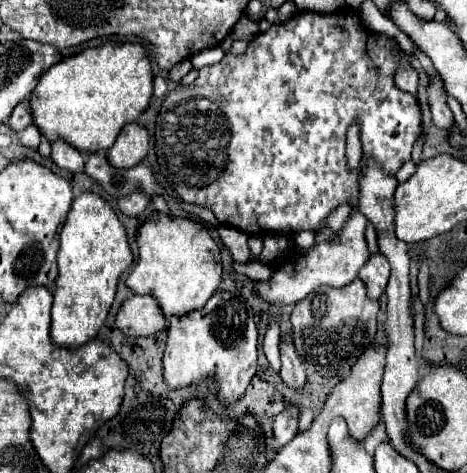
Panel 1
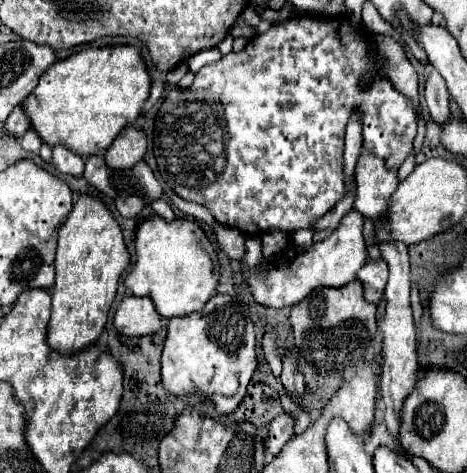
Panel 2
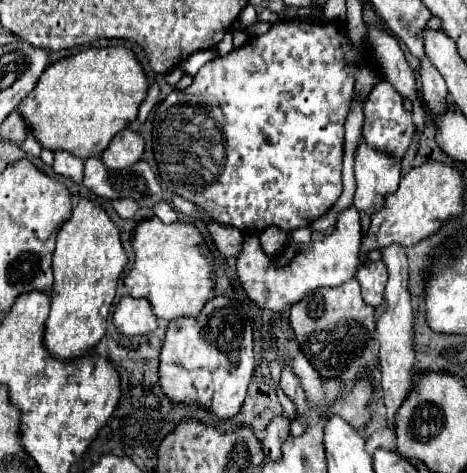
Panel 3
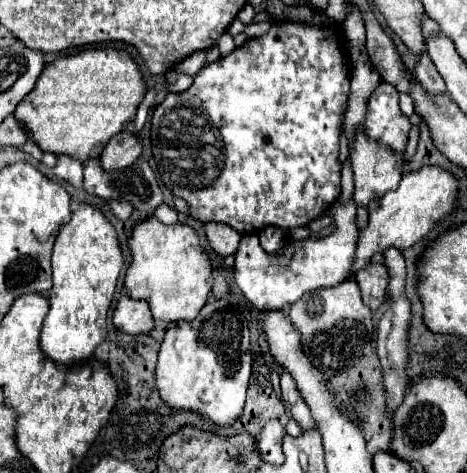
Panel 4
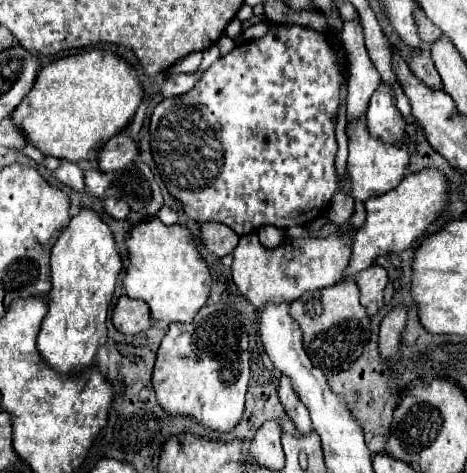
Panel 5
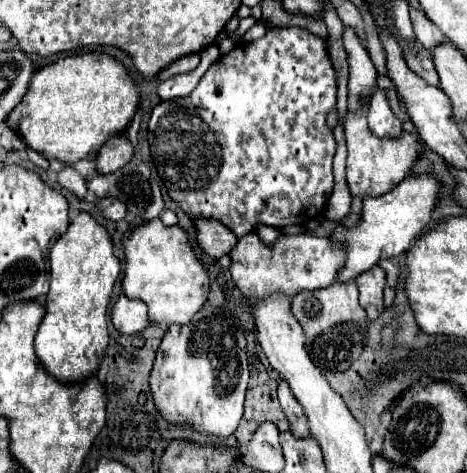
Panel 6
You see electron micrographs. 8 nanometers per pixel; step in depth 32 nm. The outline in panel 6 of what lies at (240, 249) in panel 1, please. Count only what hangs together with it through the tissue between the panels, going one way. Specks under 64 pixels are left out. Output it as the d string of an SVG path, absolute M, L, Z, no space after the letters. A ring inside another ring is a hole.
M196 220L196 228L200 248L214 258L230 254L230 250L238 242L238 238L218 220Z

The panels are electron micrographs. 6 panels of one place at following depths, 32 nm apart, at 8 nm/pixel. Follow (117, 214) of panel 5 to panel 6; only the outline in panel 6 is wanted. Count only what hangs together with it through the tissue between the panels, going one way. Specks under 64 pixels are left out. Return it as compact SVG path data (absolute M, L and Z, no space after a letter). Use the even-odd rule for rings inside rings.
M102 198L100 200L100 210L102 210L102 214L104 214L104 218L108 218L108 220L124 220L124 216L126 216L126 212L128 212L128 208L126 208L126 204L122 202L122 200L116 200L116 198Z

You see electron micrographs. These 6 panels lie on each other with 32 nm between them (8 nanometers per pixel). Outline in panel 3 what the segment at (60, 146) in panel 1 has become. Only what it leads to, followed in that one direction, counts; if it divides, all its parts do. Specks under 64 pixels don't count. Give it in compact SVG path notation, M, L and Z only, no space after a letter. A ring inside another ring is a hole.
M66 150L54 152L54 172L60 176L70 176L76 182L82 182L84 172L84 160L78 156L72 156Z

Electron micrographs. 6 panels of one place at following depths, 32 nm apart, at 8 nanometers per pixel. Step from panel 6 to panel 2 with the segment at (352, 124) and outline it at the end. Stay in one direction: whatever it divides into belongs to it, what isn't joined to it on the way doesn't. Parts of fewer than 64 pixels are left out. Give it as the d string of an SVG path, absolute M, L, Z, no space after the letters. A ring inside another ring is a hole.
M362 148L358 166L356 166L356 200L354 208L362 212L372 222L380 222L380 218L388 218L390 198L396 192L398 174L396 170L388 170L380 158L368 154Z

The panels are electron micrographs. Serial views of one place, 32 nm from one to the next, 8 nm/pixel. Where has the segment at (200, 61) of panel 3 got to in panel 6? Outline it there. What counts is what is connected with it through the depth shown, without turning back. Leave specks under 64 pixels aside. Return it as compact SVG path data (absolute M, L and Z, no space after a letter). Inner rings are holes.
M194 52L194 54L188 54L180 60L176 60L176 64L172 64L170 68L166 68L166 72L160 72L160 80L166 80L174 74L182 74L182 72L192 72L196 66L200 64L200 54Z

